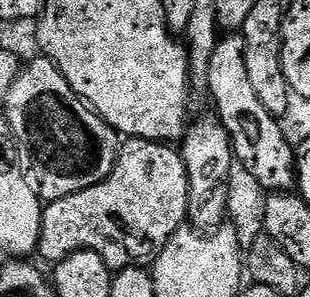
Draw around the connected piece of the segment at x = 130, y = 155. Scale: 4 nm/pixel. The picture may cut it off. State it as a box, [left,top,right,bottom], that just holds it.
[36,138,189,271]

